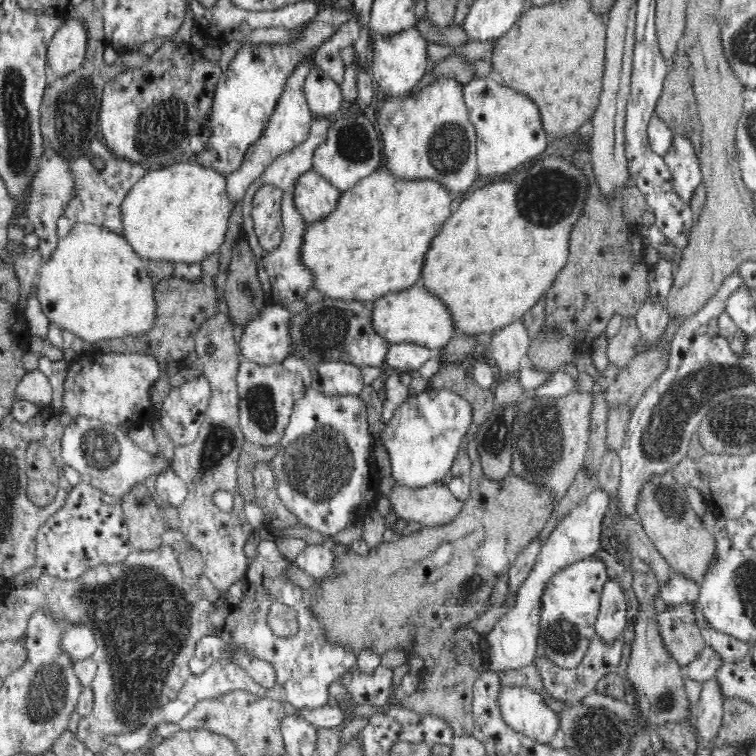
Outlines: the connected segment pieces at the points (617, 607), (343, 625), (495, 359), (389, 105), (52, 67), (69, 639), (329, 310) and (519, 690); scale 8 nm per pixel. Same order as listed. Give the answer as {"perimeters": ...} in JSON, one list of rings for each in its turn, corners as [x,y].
{"perimeters":[[[[609,578],[601,593],[601,608],[594,626],[594,634],[602,637],[602,641],[611,643],[622,636],[626,624],[626,598],[621,582]]],[[[454,363],[443,364],[428,379],[428,384],[434,388],[456,389],[456,393],[472,406],[472,424],[465,436],[468,441],[466,451],[472,462],[468,474],[471,490],[468,500],[453,522],[436,528],[423,526],[410,536],[381,543],[377,548],[370,549],[366,556],[358,555],[352,549],[336,544],[331,537],[306,526],[295,525],[282,529],[263,527],[257,531],[262,539],[269,542],[289,536],[301,538],[310,546],[326,543],[332,545],[333,571],[321,580],[320,588],[312,588],[312,594],[320,594],[320,602],[325,603],[316,613],[324,617],[324,623],[332,633],[330,637],[352,643],[357,654],[361,650],[374,649],[382,656],[387,650],[400,649],[408,655],[414,654],[422,658],[426,671],[420,677],[419,687],[412,695],[401,694],[400,704],[408,710],[443,718],[444,722],[451,725],[452,734],[466,736],[473,732],[473,682],[488,667],[490,652],[486,634],[474,631],[468,623],[480,612],[491,609],[490,596],[498,578],[512,567],[520,552],[538,538],[554,512],[555,502],[552,492],[545,485],[538,485],[520,475],[509,474],[500,481],[488,480],[484,476],[474,438],[478,427],[492,414],[492,408],[496,405],[492,389],[480,388],[475,384],[473,376],[467,375],[462,364]]],[[[522,320],[495,331],[487,348],[487,358],[498,366],[499,378],[512,378],[520,370],[520,360],[527,355],[531,340]]],[[[436,78],[412,97],[404,96],[397,101],[386,99],[378,108],[377,120],[384,147],[386,168],[403,179],[436,179],[447,186],[454,196],[464,196],[477,180],[476,129],[469,120],[463,98],[464,85],[454,78]]],[[[65,18],[48,44],[48,77],[52,82],[79,70],[86,58],[88,33],[83,22],[75,18]]],[[[70,623],[63,626],[62,646],[73,663],[80,662],[95,654],[96,639],[90,627],[80,623]]],[[[325,298],[316,303],[308,305],[306,310],[297,316],[291,315],[293,327],[290,328],[292,334],[292,342],[295,342],[296,356],[313,365],[320,361],[329,361],[336,359],[354,363],[361,367],[366,365],[369,367],[383,367],[386,363],[386,354],[390,343],[388,339],[384,339],[380,333],[376,333],[373,327],[373,302],[347,301],[344,299]]],[[[501,684],[496,705],[509,728],[537,743],[548,745],[561,727],[543,694],[530,685]]]]}

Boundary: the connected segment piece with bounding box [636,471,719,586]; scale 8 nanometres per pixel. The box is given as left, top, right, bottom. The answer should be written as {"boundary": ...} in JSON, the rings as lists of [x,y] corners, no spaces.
{"boundary":[[[671,471],[644,484],[636,512],[646,535],[673,571],[700,586],[713,562],[718,562],[717,540],[690,507],[685,491],[680,490]]]}

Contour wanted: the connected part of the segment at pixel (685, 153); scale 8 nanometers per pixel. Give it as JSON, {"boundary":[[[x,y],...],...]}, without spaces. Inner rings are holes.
{"boundary":[[[673,133],[672,144],[663,156],[672,173],[673,190],[685,202],[690,203],[696,188],[703,183],[698,151],[692,141],[680,133]]]}

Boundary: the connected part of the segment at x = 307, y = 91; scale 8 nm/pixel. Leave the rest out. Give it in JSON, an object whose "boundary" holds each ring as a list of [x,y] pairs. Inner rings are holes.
{"boundary":[[[315,66],[305,79],[303,91],[315,118],[330,117],[340,111],[344,103],[340,85]]]}

